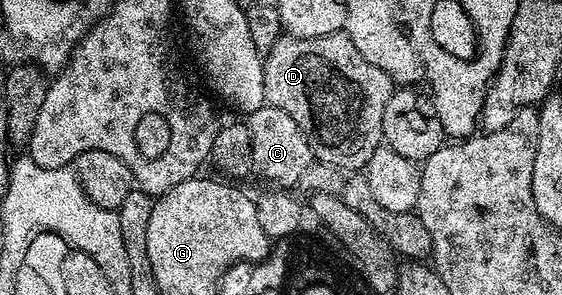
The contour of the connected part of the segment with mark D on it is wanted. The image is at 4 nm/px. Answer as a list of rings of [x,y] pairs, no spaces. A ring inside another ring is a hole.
[[[343,31],[322,35],[312,39],[281,37],[273,49],[266,52],[264,67],[264,97],[272,107],[289,113],[301,133],[308,139],[314,158],[320,163],[328,163],[340,169],[347,167],[366,168],[369,157],[383,143],[383,118],[385,104],[393,90],[393,80],[377,65],[365,61],[353,45],[353,41]]]

